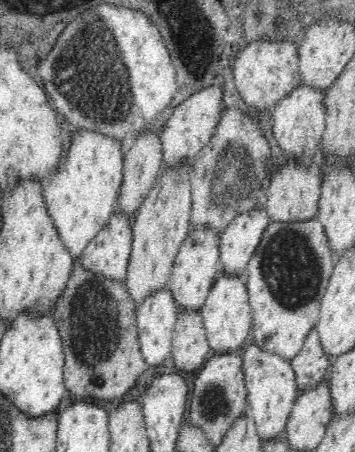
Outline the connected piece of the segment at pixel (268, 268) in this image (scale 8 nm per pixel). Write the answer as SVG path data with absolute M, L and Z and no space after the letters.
M317 218L308 221L271 222L252 259L246 267L246 284L252 308L251 341L264 351L291 360L304 346L306 335L312 331L319 320L319 307L322 295L328 287L332 269L338 259L329 246L324 226Z

